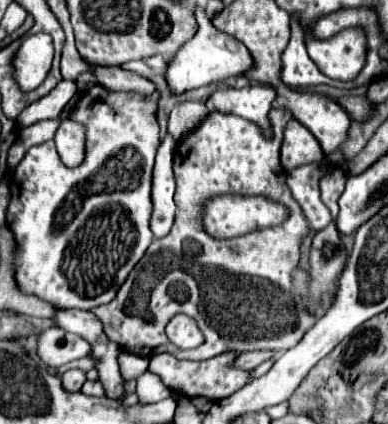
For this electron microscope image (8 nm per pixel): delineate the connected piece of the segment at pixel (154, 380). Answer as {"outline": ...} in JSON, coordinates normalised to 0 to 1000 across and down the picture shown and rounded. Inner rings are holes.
{"outline":[[[371,875],[356,894],[351,894],[356,913],[351,913],[351,927],[361,936],[361,950],[402,950],[402,946],[418,946],[423,936],[438,932],[433,913],[412,899],[412,889],[402,889],[402,880],[387,880],[387,875]]]}

